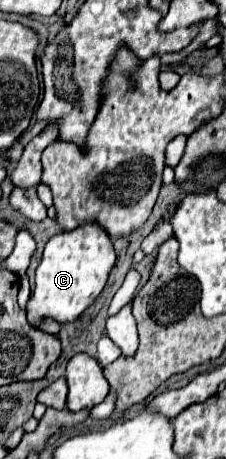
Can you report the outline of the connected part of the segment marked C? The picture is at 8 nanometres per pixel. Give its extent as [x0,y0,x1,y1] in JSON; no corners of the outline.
[26,223,116,329]

